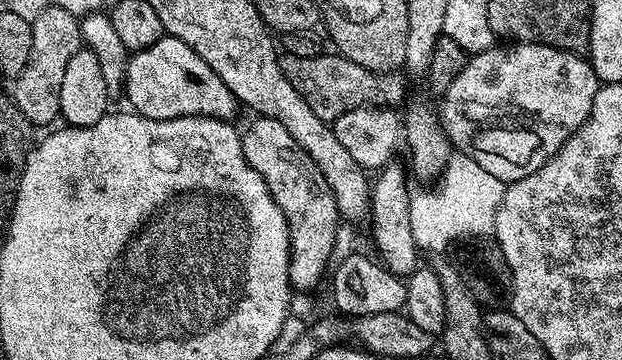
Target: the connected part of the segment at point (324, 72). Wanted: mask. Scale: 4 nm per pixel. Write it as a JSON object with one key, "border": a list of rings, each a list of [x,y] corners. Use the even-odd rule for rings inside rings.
{"border":[[[324,53],[317,57],[293,57],[284,54],[279,64],[285,77],[289,77],[293,89],[297,89],[297,93],[301,93],[305,101],[309,101],[309,109],[313,109],[317,117],[329,124],[334,124],[335,119],[344,115],[346,111],[358,107],[399,105],[395,103],[402,104],[408,98],[407,83],[402,79],[402,74],[376,73],[338,53]]]}

